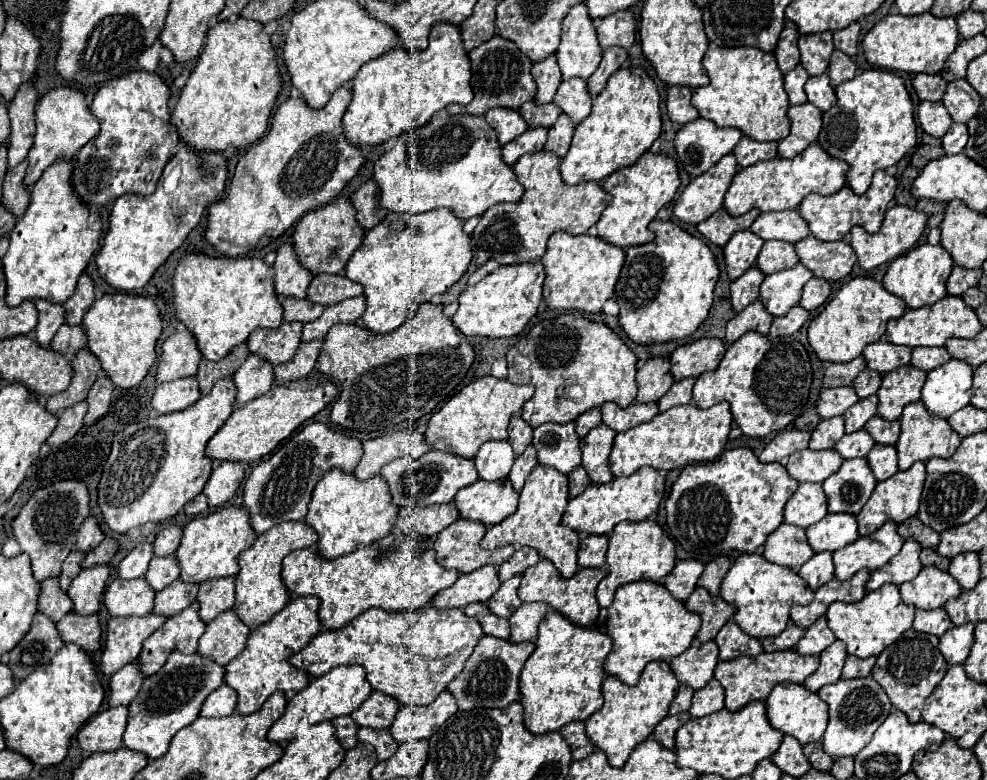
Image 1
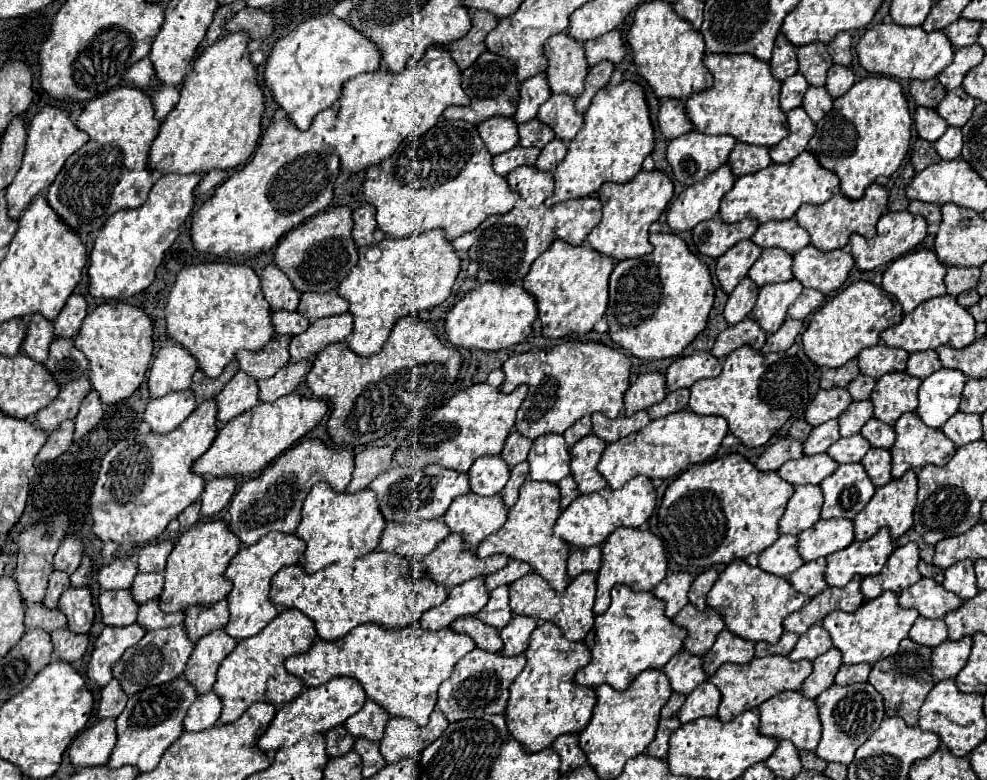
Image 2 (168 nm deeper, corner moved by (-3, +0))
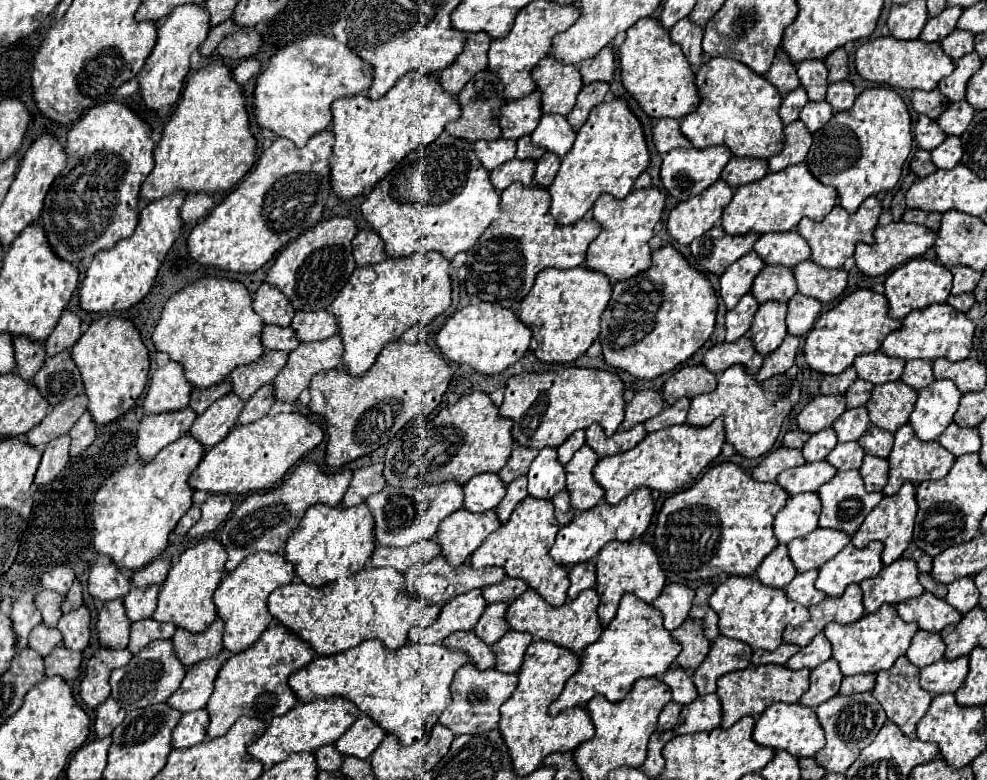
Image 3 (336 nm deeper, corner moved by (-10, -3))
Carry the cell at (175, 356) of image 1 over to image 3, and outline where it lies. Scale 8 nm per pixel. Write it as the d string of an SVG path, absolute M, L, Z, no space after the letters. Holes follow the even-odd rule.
M169 361L165 367L157 369L151 375L149 391L143 401L143 415L171 413L187 407L191 385L183 377L183 369L179 367L179 363Z

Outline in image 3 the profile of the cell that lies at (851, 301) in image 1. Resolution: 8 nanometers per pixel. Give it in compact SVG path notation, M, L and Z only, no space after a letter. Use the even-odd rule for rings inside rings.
M859 289L847 295L839 305L835 305L827 313L821 313L805 339L803 355L807 365L817 373L837 375L847 367L851 367L857 355L877 351L883 339L891 331L901 327L901 321L891 319L887 315L887 309L889 307L885 295L879 295L871 289Z

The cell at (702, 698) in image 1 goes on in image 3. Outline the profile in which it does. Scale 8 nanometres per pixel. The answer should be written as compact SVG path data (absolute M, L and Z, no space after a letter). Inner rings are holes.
M709 693L697 697L693 703L683 707L673 733L685 735L685 733L711 731L719 727L719 723L721 723L721 703L715 693Z

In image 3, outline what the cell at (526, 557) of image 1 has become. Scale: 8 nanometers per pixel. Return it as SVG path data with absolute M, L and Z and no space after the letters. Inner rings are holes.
M505 577L501 583L495 583L491 587L483 589L483 599L487 603L513 603L519 595L523 595L527 591L527 583L521 579L511 579Z

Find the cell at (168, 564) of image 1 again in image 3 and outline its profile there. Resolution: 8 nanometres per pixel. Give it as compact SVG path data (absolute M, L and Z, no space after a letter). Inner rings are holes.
M159 585L131 587L129 595L123 597L123 605L125 605L127 617L131 619L131 623L153 615L153 611L157 607L157 593L159 593Z

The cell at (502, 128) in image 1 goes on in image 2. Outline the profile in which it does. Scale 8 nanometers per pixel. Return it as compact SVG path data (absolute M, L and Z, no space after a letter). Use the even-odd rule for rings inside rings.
M488 118L478 124L478 132L486 144L486 148L496 156L518 144L518 124L510 118Z

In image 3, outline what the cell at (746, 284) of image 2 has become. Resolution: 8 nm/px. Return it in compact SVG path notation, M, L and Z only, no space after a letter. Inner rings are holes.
M747 293L747 295L741 297L741 301L737 303L737 307L727 313L727 319L725 319L725 327L727 327L725 341L737 341L739 337L747 335L757 307L759 305L757 305L757 301L753 299L751 293Z

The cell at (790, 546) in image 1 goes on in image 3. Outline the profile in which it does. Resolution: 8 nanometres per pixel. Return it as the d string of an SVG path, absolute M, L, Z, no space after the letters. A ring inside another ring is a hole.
M777 545L763 559L763 563L757 567L757 579L763 585L775 587L775 589L785 589L795 575L797 575L797 571L795 571L789 555L787 555L785 545Z

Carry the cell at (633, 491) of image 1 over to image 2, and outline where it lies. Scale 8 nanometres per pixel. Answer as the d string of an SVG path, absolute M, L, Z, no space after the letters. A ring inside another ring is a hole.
M636 476L628 480L620 490L604 488L596 494L592 492L588 496L578 496L556 520L554 534L574 548L590 548L602 544L610 536L610 532L614 532L620 526L640 528L652 516L654 508L656 508L656 488L652 486L652 480L646 476Z

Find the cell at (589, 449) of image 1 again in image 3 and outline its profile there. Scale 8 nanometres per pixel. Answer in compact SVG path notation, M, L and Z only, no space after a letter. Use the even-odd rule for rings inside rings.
M583 445L571 461L565 465L565 489L569 491L569 503L577 511L587 511L595 507L603 499L603 489L593 481L593 467L599 461L595 451L591 451L587 445Z

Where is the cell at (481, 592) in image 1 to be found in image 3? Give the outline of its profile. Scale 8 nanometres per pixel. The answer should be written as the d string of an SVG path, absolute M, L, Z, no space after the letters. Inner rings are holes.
M479 589L463 593L441 607L441 613L433 625L425 629L413 627L409 631L409 641L431 645L431 643L441 643L445 637L449 637L455 631L471 631L479 621L479 617L483 615L485 607L487 601L481 597Z

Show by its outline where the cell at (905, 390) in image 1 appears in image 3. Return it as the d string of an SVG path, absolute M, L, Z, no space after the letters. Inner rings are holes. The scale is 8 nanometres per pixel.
M903 381L875 385L869 401L865 403L869 411L869 419L873 425L895 433L901 425L909 421L917 399L917 391L905 385Z

